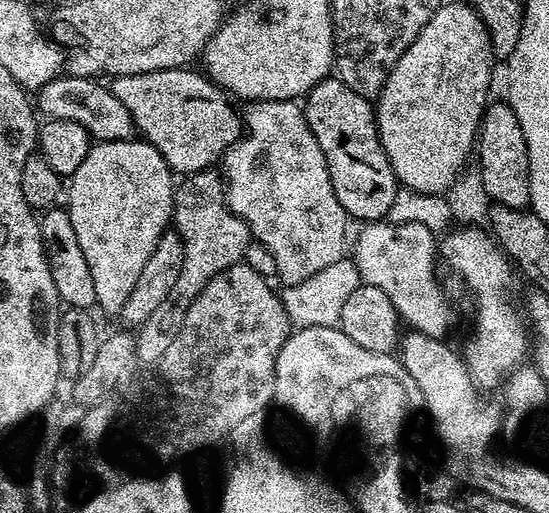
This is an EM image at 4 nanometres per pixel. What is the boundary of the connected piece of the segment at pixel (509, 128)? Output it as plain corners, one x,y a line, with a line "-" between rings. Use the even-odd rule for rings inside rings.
490,101
481,115
479,141
475,146
476,157
481,157
479,171
490,203
507,208
526,209
529,206
529,157
527,156
527,140
523,140
523,128
519,128
519,116
510,108
508,101

